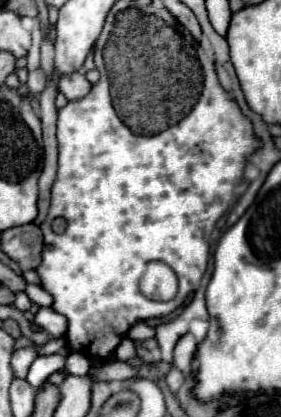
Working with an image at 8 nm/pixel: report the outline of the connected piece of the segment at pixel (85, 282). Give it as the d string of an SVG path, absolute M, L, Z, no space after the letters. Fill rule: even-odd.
M98 40L94 64L100 72L100 80L92 84L92 90L84 98L68 102L58 110L58 174L52 184L50 212L40 224L44 244L42 262L36 272L40 276L40 286L54 296L52 310L68 320L66 342L70 352L80 352L90 360L106 362L112 356L110 350L116 350L136 322L172 314L184 304L188 294L198 290L208 264L210 234L216 222L236 202L234 190L242 182L248 158L260 150L262 140L254 132L252 122L242 114L238 102L230 98L220 84L216 66L200 44L198 60L204 72L204 90L192 112L176 126L156 136L132 134L112 108L110 84L106 70L102 70L100 50L102 42ZM58 216L68 222L62 234L52 232L52 220ZM152 260L162 260L176 272L180 282L176 298L156 302L138 290L144 266Z

